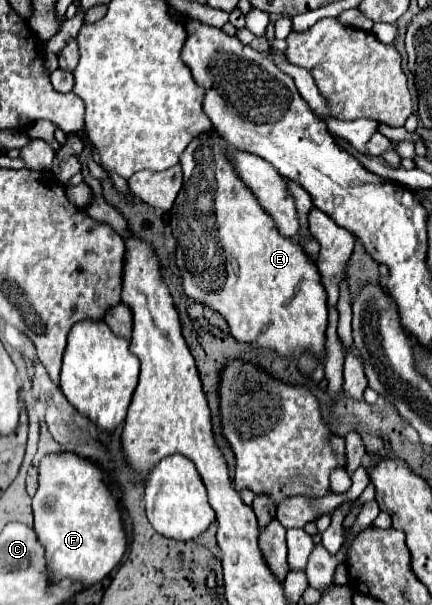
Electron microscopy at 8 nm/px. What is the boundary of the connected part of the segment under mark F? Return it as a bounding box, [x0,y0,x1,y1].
[32,451,128,587]

